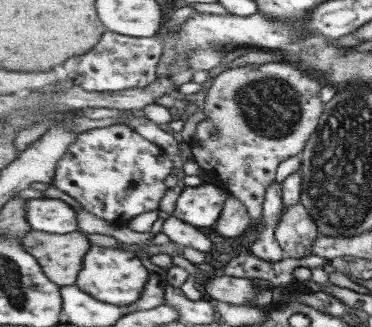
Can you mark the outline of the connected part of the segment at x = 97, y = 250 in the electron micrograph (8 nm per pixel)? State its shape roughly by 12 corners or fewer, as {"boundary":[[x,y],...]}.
{"boundary":[[92,244],[77,287],[118,307],[142,299],[137,253]]}

